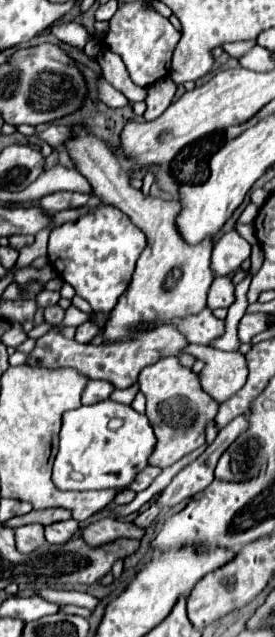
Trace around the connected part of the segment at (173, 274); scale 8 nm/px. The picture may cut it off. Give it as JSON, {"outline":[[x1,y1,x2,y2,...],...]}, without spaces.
{"outline":[[83,128,75,132,75,138,67,142,71,158,77,164,77,170,91,182,95,194,103,204,111,204,121,208,129,218,143,230,147,236,147,246,137,260,133,278,129,288,117,300,111,310,101,336,105,342,121,342,127,338,139,338,145,326,153,326,153,322,163,324,171,318,185,318,197,314,207,306,207,292,213,282,211,270,211,242,203,242,203,246,187,246,177,230,175,230,175,214,179,214,179,202,165,202,161,198,143,196,141,190,129,186,129,176,125,174,121,162,113,156,111,148,87,134]]}

